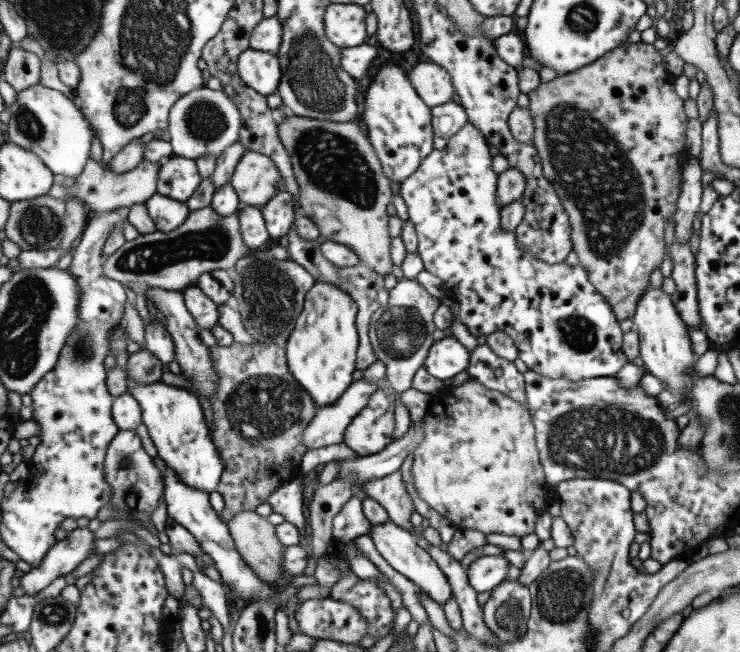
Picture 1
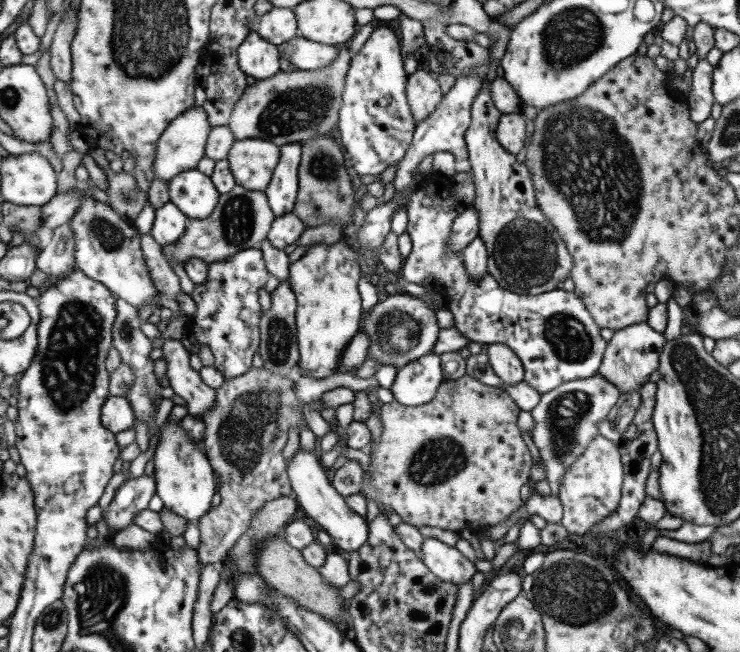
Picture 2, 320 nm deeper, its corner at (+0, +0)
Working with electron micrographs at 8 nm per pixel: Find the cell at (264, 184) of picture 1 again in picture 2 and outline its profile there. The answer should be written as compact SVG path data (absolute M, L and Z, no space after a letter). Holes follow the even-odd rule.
M235 139L226 161L236 185L252 191L264 191L279 160L279 147L265 139Z

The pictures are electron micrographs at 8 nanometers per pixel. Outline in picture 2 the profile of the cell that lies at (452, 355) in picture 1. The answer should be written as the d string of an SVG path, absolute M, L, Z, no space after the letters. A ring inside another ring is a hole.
M428 353L397 369L390 391L399 405L420 406L433 399L443 380L439 356Z

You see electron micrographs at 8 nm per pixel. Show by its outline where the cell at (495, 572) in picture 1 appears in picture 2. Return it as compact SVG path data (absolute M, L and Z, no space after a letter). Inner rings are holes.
M422 538L420 559L437 578L457 586L471 580L471 576L481 568L481 565L465 558L455 547L435 538Z

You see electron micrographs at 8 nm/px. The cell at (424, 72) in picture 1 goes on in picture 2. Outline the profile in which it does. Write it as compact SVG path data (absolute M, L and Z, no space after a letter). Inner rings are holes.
M424 65L406 75L404 89L409 112L415 124L433 112L443 96L437 79Z

